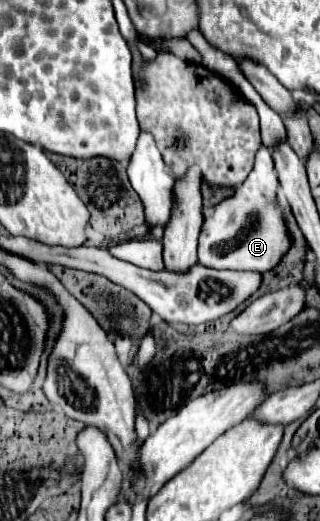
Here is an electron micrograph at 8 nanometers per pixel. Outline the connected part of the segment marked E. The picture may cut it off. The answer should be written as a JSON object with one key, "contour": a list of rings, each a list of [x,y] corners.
{"contour":[[[261,146],[261,150],[257,152],[255,166],[247,176],[247,180],[237,188],[233,196],[215,204],[211,214],[205,214],[197,246],[199,264],[217,270],[221,268],[257,270],[257,272],[273,270],[281,262],[281,258],[289,252],[291,246],[291,236],[285,224],[285,214],[277,190],[279,180],[271,152],[265,146]]]}

